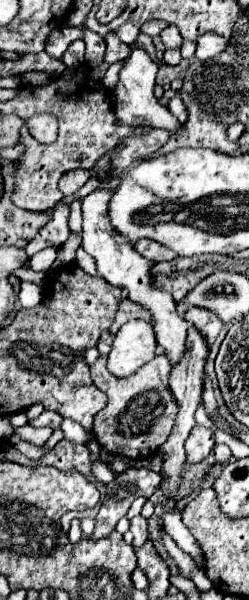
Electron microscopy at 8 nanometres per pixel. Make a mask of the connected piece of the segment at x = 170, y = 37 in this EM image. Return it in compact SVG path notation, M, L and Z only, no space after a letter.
M173 25L167 27L167 29L161 33L161 39L163 39L163 45L165 45L165 47L181 47L181 41L183 41L181 33L179 33Z

